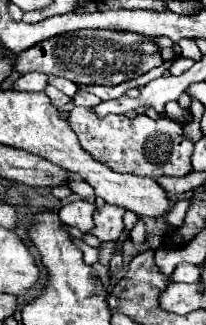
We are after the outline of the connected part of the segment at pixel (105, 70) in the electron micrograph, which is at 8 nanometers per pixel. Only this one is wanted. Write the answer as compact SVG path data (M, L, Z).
M76 30L60 36L52 36L16 56L16 72L42 72L68 78L78 86L102 84L114 86L126 80L138 78L154 66L160 66L162 58L158 56L158 46L140 34L134 32L116 32L116 30Z

